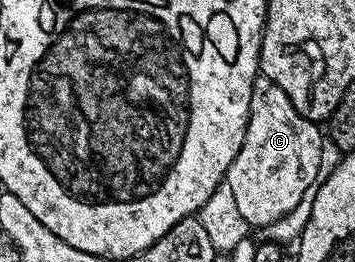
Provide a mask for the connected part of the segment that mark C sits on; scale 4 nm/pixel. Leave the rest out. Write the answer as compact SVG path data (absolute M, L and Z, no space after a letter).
M258 76L252 87L252 103L244 143L226 172L225 185L232 187L240 215L251 227L265 227L288 215L306 193L315 188L320 171L320 151L324 140L317 124L292 107L292 99L272 83Z

